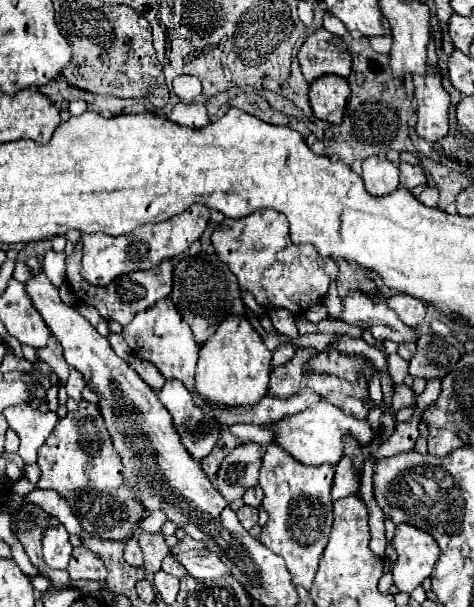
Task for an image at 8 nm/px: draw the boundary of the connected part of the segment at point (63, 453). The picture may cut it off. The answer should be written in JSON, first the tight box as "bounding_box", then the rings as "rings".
{"bounding_box":[36,400,146,540],"rings":[[[82,400],[78,414],[68,414],[56,422],[50,440],[46,440],[38,450],[38,466],[42,476],[36,486],[56,490],[64,496],[82,528],[98,538],[128,540],[146,516],[134,490],[124,484],[122,458],[112,446],[112,438],[104,426],[98,404]]]}

